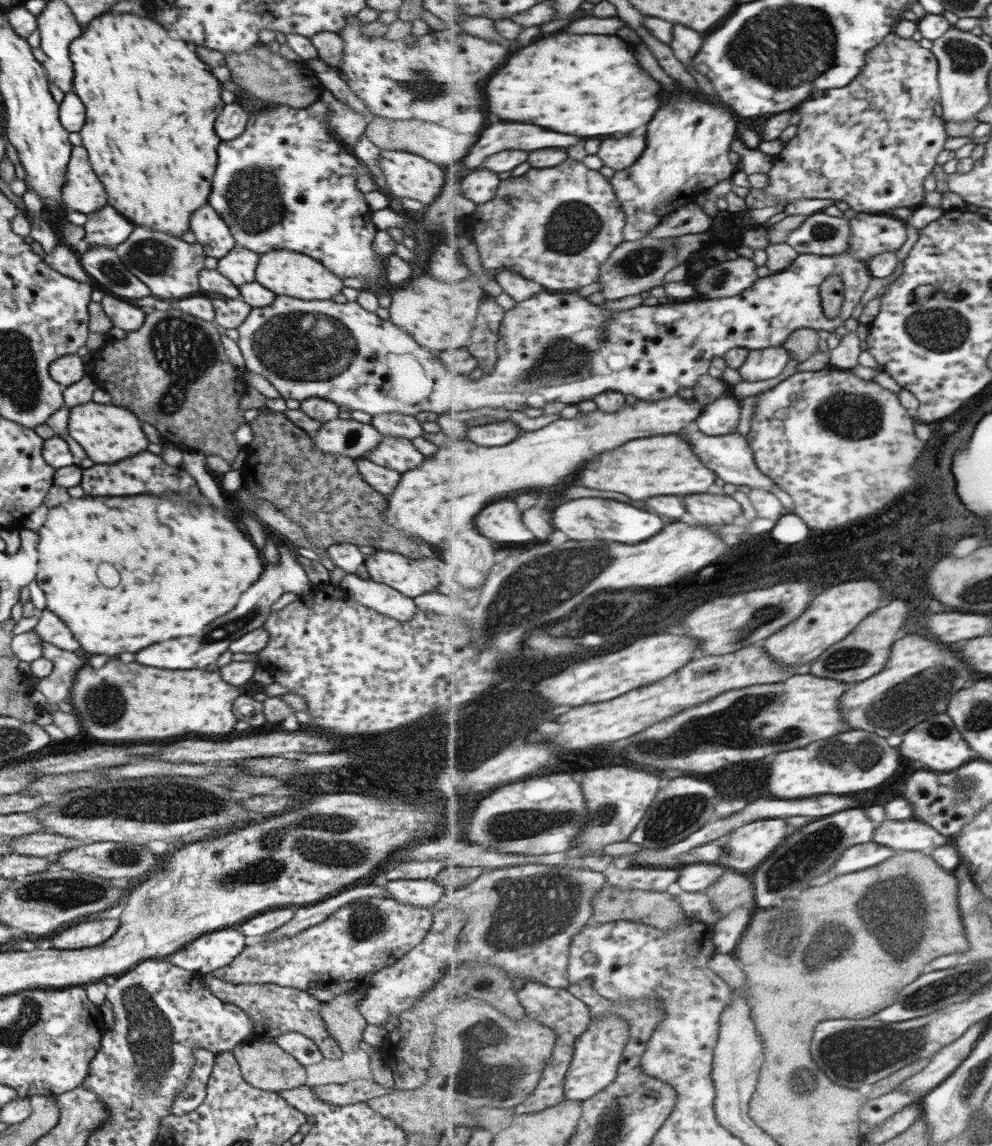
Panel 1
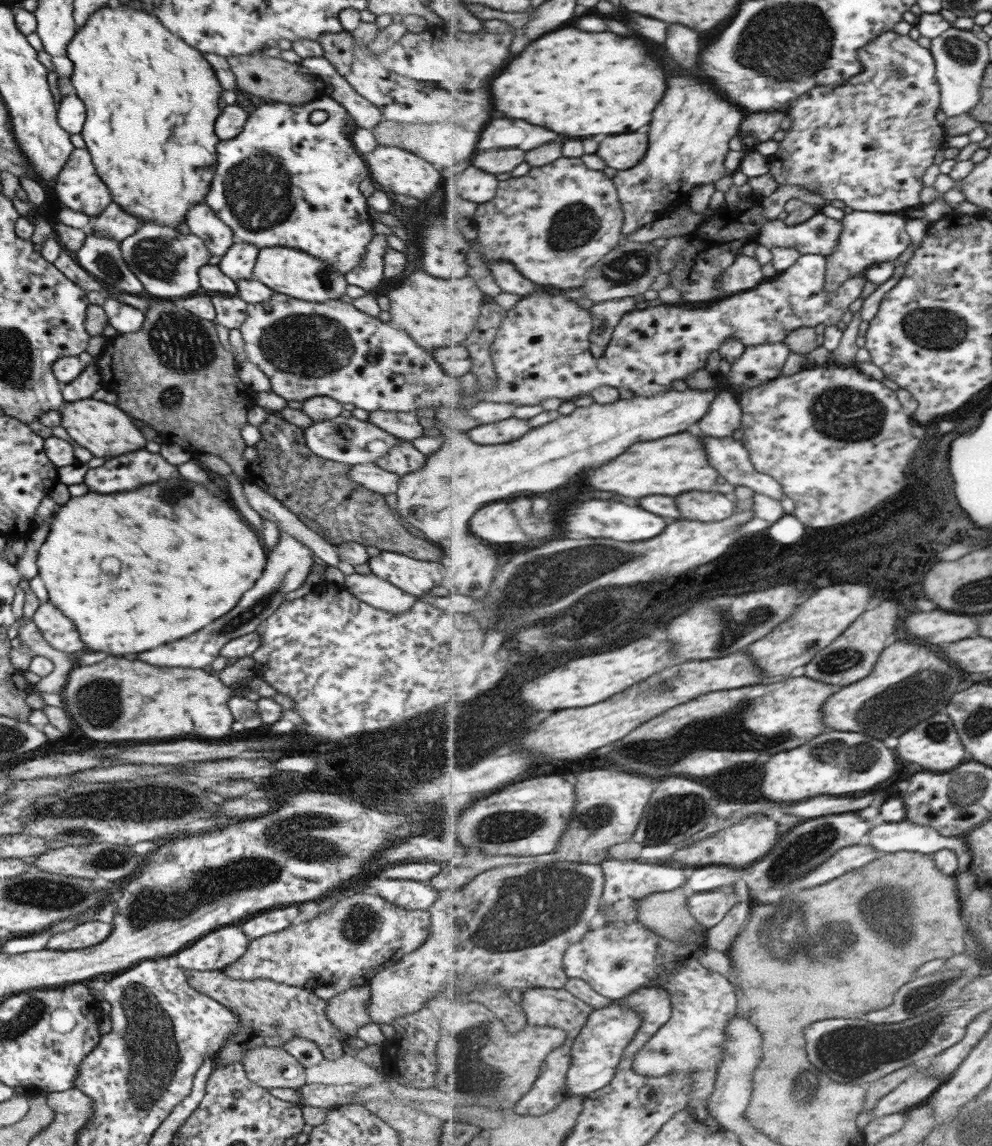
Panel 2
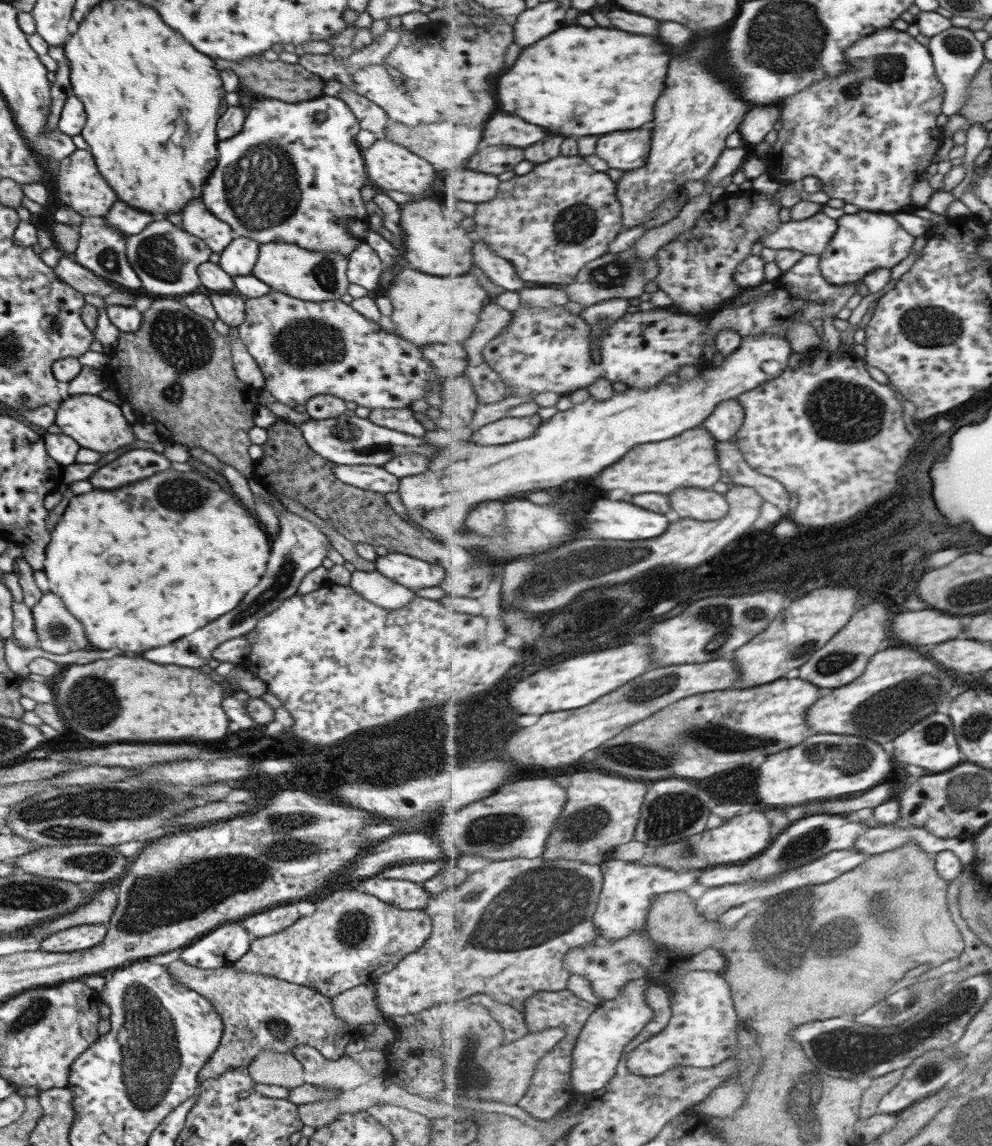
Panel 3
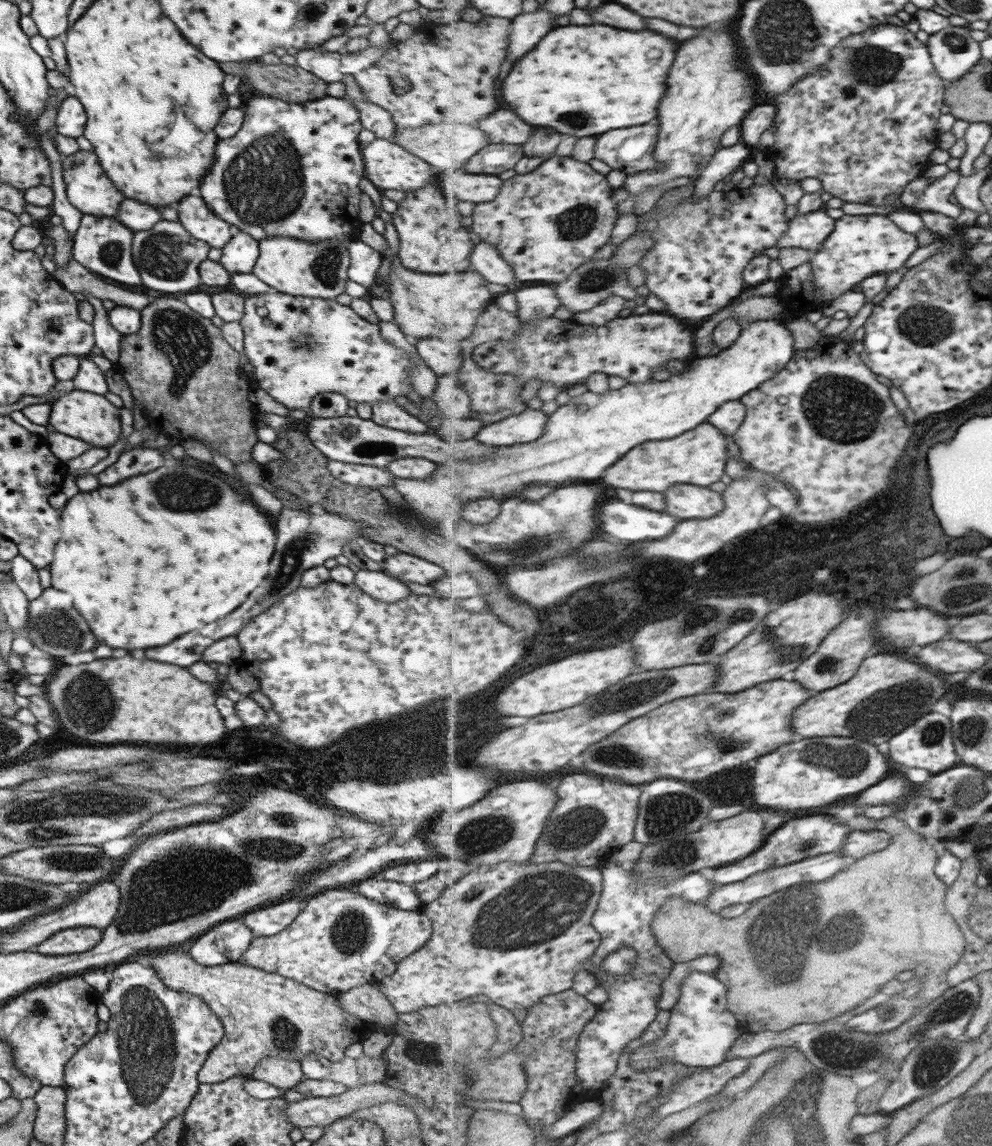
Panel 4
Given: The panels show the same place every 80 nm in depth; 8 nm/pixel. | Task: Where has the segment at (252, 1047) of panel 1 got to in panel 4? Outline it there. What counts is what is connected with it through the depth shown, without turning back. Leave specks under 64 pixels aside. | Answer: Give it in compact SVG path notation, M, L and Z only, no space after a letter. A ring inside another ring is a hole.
M266 1056L254 1067L249 1078L255 1079L275 1088L292 1089L303 1080L300 1063L295 1060L285 1060L278 1056Z

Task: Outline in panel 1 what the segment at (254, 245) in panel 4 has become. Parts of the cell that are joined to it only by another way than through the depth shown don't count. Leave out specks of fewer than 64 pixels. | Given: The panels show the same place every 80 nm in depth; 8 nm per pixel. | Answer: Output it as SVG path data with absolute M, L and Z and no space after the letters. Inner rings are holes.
M233 245L233 248L217 261L216 269L236 287L253 282L253 270L258 255L248 248Z

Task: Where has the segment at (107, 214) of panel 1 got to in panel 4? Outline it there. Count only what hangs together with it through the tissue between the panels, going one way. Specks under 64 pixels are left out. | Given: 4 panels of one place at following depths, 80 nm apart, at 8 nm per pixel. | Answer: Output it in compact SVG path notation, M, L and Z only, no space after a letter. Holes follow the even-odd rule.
M129 198L121 201L117 210L113 218L116 218L125 228L129 228L132 233L149 230L161 219L161 210Z

